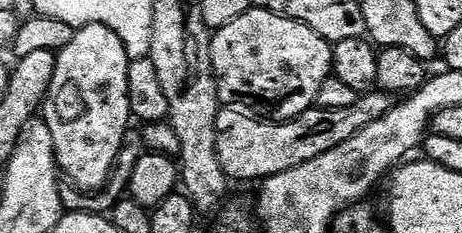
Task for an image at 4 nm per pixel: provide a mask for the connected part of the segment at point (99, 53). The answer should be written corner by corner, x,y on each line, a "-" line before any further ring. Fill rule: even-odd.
100,24
75,29
72,44
59,50
57,55
56,76
52,76
40,118
52,132
54,160
58,163
59,171
65,177
67,174
70,177
67,179
79,190
97,192
110,181
122,142
132,126
128,104
128,68
132,60
127,56
124,44
120,44
120,36
116,36
112,28

